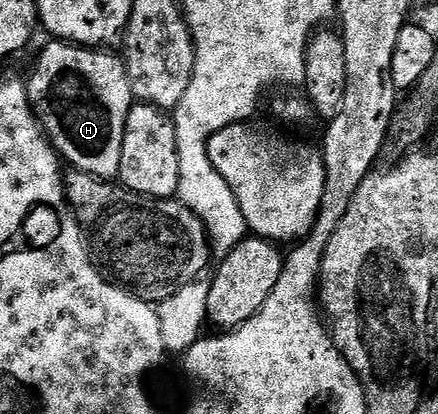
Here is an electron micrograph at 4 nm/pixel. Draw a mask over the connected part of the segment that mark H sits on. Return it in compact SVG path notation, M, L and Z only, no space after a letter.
M58 40L48 41L48 46L39 54L31 79L26 79L27 99L55 153L68 167L92 174L94 178L115 180L121 168L121 148L125 144L125 120L133 105L130 80L124 59L107 48L76 46Z

